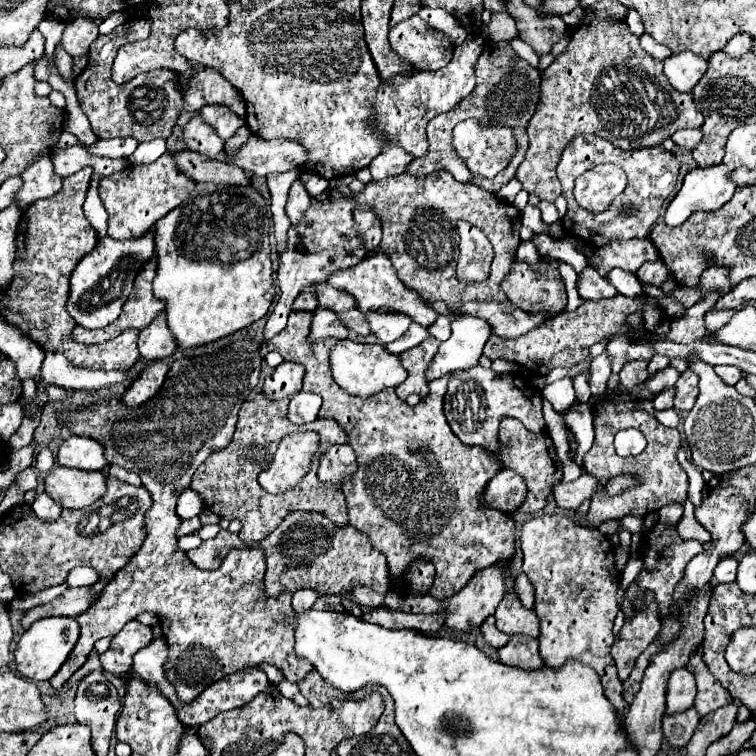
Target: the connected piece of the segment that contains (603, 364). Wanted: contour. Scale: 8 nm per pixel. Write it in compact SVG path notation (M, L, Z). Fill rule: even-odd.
M606 353L598 355L592 365L590 365L590 391L592 395L602 395L607 390L606 381L608 373L612 371L612 361L608 359Z

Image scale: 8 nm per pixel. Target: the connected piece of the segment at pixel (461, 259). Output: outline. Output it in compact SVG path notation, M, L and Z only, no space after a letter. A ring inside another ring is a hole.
M468 221L458 223L460 255L458 255L458 279L486 281L490 275L494 249L488 237Z

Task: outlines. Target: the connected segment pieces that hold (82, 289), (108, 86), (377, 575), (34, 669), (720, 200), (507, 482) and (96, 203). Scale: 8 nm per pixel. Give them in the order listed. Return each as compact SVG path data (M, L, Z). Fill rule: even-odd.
M152 231L140 239L116 241L112 237L98 239L98 245L76 265L70 277L70 297L68 297L68 313L70 317L84 329L100 329L118 319L124 299L128 299L132 291L132 283L140 271L140 267L154 257Z
M148 17L128 19L126 23L118 25L112 33L100 35L90 47L88 67L74 79L80 107L90 119L98 139L112 139L112 137L134 137L138 141L168 139L182 111L198 111L206 103L224 103L240 119L246 117L244 101L238 99L240 93L212 67L204 67L201 71L194 72L193 77L188 77L186 91L180 87L180 83L174 81L174 71L164 71L164 69L152 71L148 75L138 75L126 85L114 83L110 77L110 69L116 49L122 47L124 43L146 39L148 35L150 35Z
M296 511L284 519L278 529L258 543L266 559L264 587L268 595L314 589L320 595L346 595L354 587L370 587L376 593L390 589L386 557L376 551L368 537L354 527L334 527L326 515Z
M46 617L36 621L16 645L16 669L30 681L48 681L64 665L80 637L80 625L74 617Z
M720 163L720 165L712 165L712 167L696 167L692 169L682 183L682 189L678 191L678 195L672 199L672 203L666 209L664 215L664 223L670 227L682 225L694 211L716 211L720 209L724 203L728 203L736 191L736 183L730 179L732 173L732 163Z
M504 469L488 483L484 491L484 501L498 511L512 513L524 503L526 491L526 483L520 475L516 475L516 471Z
M94 175L83 205L83 210L90 225L95 229L97 235L107 235L108 214L103 207L99 197L98 185L100 178Z

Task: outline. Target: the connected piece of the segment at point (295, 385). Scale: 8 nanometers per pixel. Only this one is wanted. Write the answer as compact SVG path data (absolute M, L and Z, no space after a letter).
M284 361L274 369L272 375L264 379L262 393L270 401L290 399L294 393L302 391L302 377L304 377L304 367L300 367L298 363Z

